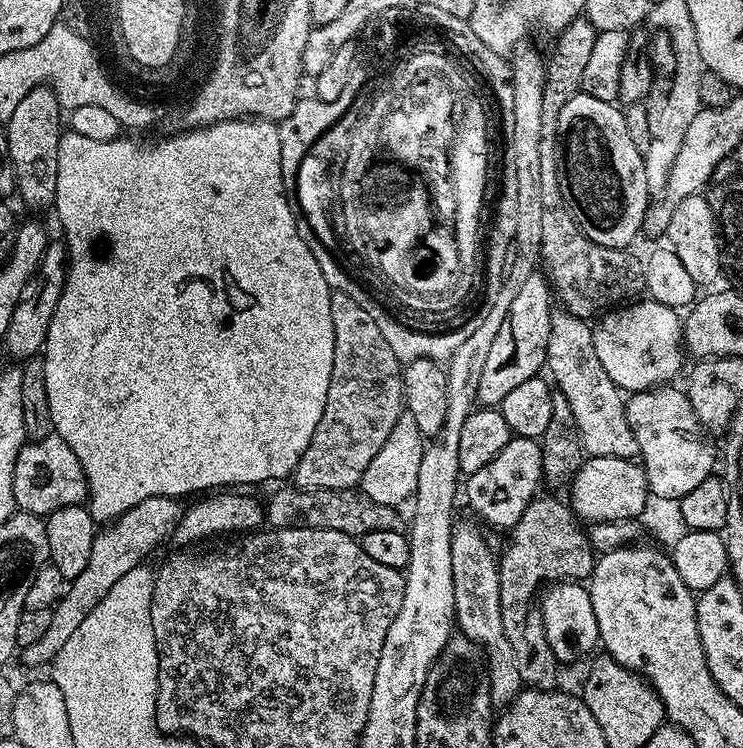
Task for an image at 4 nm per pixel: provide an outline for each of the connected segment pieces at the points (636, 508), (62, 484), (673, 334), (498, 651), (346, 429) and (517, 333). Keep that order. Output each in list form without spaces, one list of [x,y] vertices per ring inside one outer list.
[[[588,456],[570,485],[570,507],[581,521],[591,524],[636,520],[650,495],[648,476],[636,460],[613,456]]]
[[[49,434],[21,448],[18,462],[14,462],[14,498],[19,511],[46,518],[62,506],[84,504],[88,497],[88,483],[80,460],[61,436]]]
[[[640,298],[627,306],[605,311],[599,317],[598,323],[592,334],[594,350],[598,353],[598,362],[602,362],[606,374],[610,374],[610,378],[621,390],[628,394],[647,392],[650,388],[675,381],[672,379],[679,374],[680,367],[683,366],[684,360],[686,361],[682,316],[677,309],[666,306],[655,298]]]
[[[457,523],[452,530],[450,546],[454,578],[455,623],[464,631],[465,641],[473,640],[484,647],[484,656],[488,659],[486,675],[492,703],[496,706],[511,704],[522,690],[518,661],[514,659],[514,646],[510,646],[510,638],[506,638],[506,630],[502,626],[502,610],[500,609],[500,565],[497,553],[492,553],[484,536],[472,524]]]
[[[333,291],[330,318],[334,318],[334,370],[322,418],[294,473],[294,484],[305,490],[355,489],[374,456],[405,411],[402,365],[382,338],[377,323],[350,298]]]
[[[533,274],[526,279],[522,290],[514,297],[505,321],[499,327],[491,344],[490,354],[483,365],[482,378],[477,388],[477,401],[484,406],[498,406],[515,390],[530,378],[540,376],[548,355],[546,346],[550,338],[550,322],[554,315],[554,296],[550,285],[543,275]]]

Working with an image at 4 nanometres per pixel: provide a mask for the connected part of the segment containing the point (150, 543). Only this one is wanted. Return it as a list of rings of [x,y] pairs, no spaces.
[[[151,496],[138,506],[126,510],[117,520],[105,523],[94,538],[94,547],[90,550],[90,562],[86,562],[86,570],[78,574],[64,589],[64,597],[52,608],[50,630],[38,638],[30,646],[22,649],[24,660],[28,664],[51,665],[56,659],[58,650],[66,646],[66,641],[82,626],[82,618],[94,610],[94,606],[102,598],[106,598],[106,590],[122,578],[130,570],[141,567],[144,560],[164,539],[173,535],[174,529],[182,515],[182,504],[175,496]]]

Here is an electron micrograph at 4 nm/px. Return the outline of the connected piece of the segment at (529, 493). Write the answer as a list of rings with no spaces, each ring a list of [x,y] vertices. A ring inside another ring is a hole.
[[[513,435],[511,440],[498,450],[498,454],[482,470],[471,473],[468,480],[468,504],[492,528],[510,530],[522,518],[526,506],[537,495],[541,487],[544,467],[544,449],[539,439]]]

